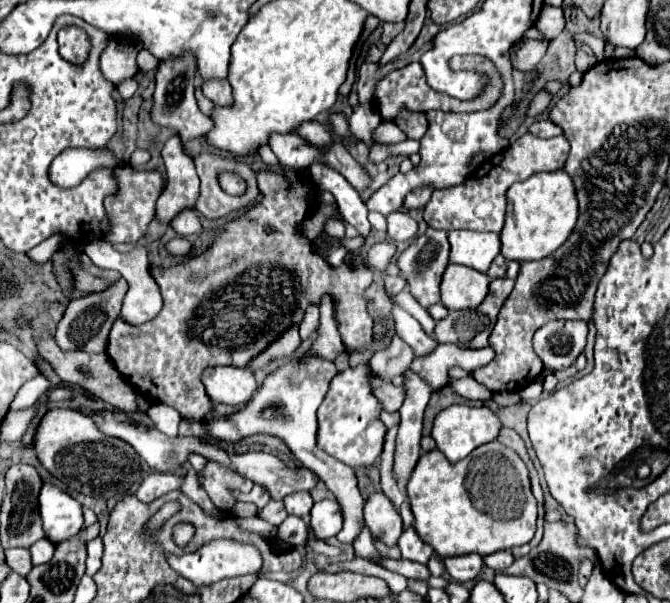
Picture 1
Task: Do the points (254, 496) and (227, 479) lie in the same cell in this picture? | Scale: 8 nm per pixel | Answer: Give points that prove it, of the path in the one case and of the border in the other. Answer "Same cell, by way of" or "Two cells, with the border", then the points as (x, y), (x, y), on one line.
Two cells, with the border (237, 503), (232, 492), (240, 490), (240, 492), (247, 494), (255, 485)

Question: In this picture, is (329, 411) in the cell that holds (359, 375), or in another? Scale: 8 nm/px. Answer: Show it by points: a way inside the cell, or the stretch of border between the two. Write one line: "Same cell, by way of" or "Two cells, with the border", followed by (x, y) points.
Same cell, by way of (347, 410)

